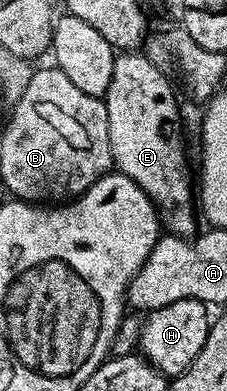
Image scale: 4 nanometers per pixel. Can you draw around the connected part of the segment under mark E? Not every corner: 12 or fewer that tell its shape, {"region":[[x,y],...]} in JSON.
{"region":[[114,57],[104,99],[114,168],[169,235],[199,231],[169,78]]}

